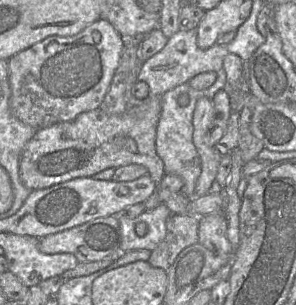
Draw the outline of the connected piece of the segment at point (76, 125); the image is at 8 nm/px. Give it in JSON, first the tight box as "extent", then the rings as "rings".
{"extent":[19,96,165,190],"rings":[[[149,96],[140,104],[130,107],[121,115],[107,114],[98,109],[81,113],[74,120],[56,123],[36,131],[21,155],[19,174],[24,186],[40,190],[75,178],[92,177],[108,168],[130,164],[146,167],[148,175],[158,185],[165,176],[165,167],[156,151],[156,132],[161,113],[161,97]]]}

